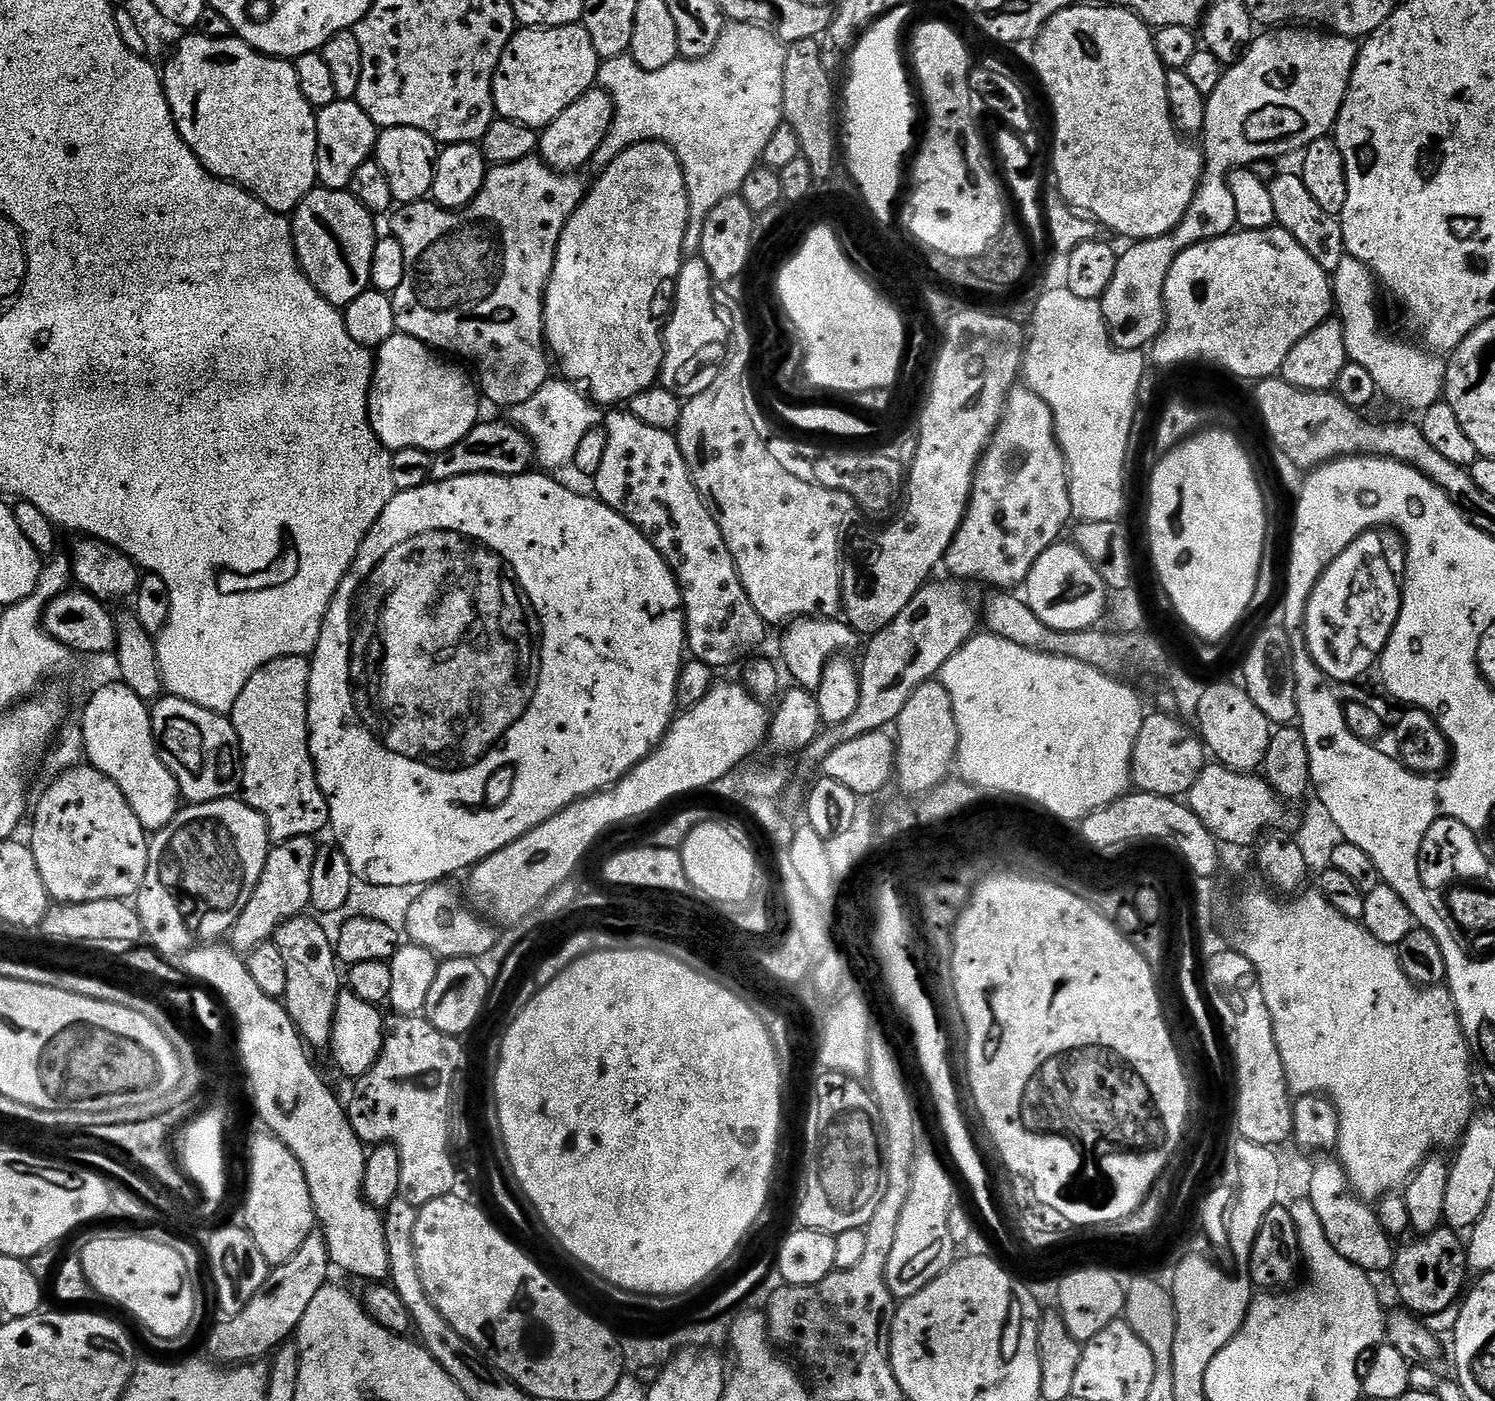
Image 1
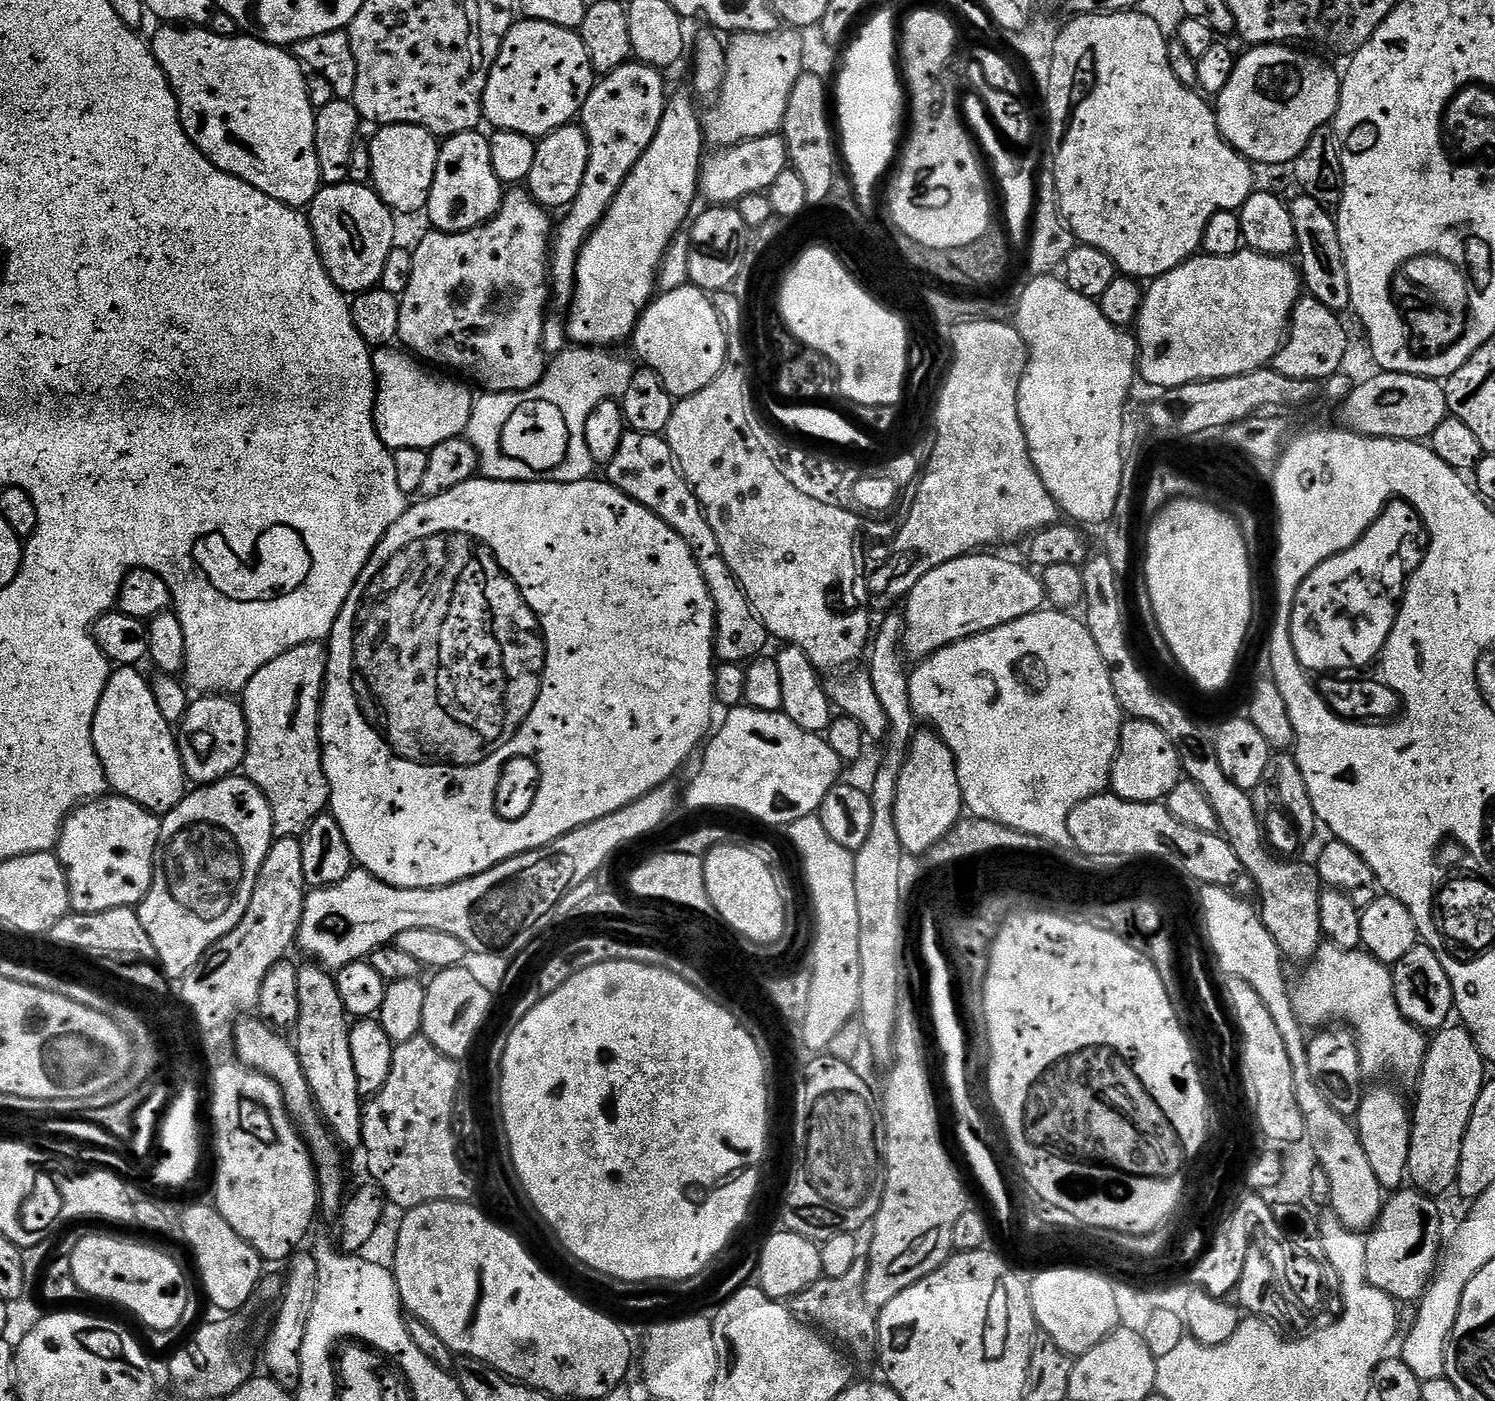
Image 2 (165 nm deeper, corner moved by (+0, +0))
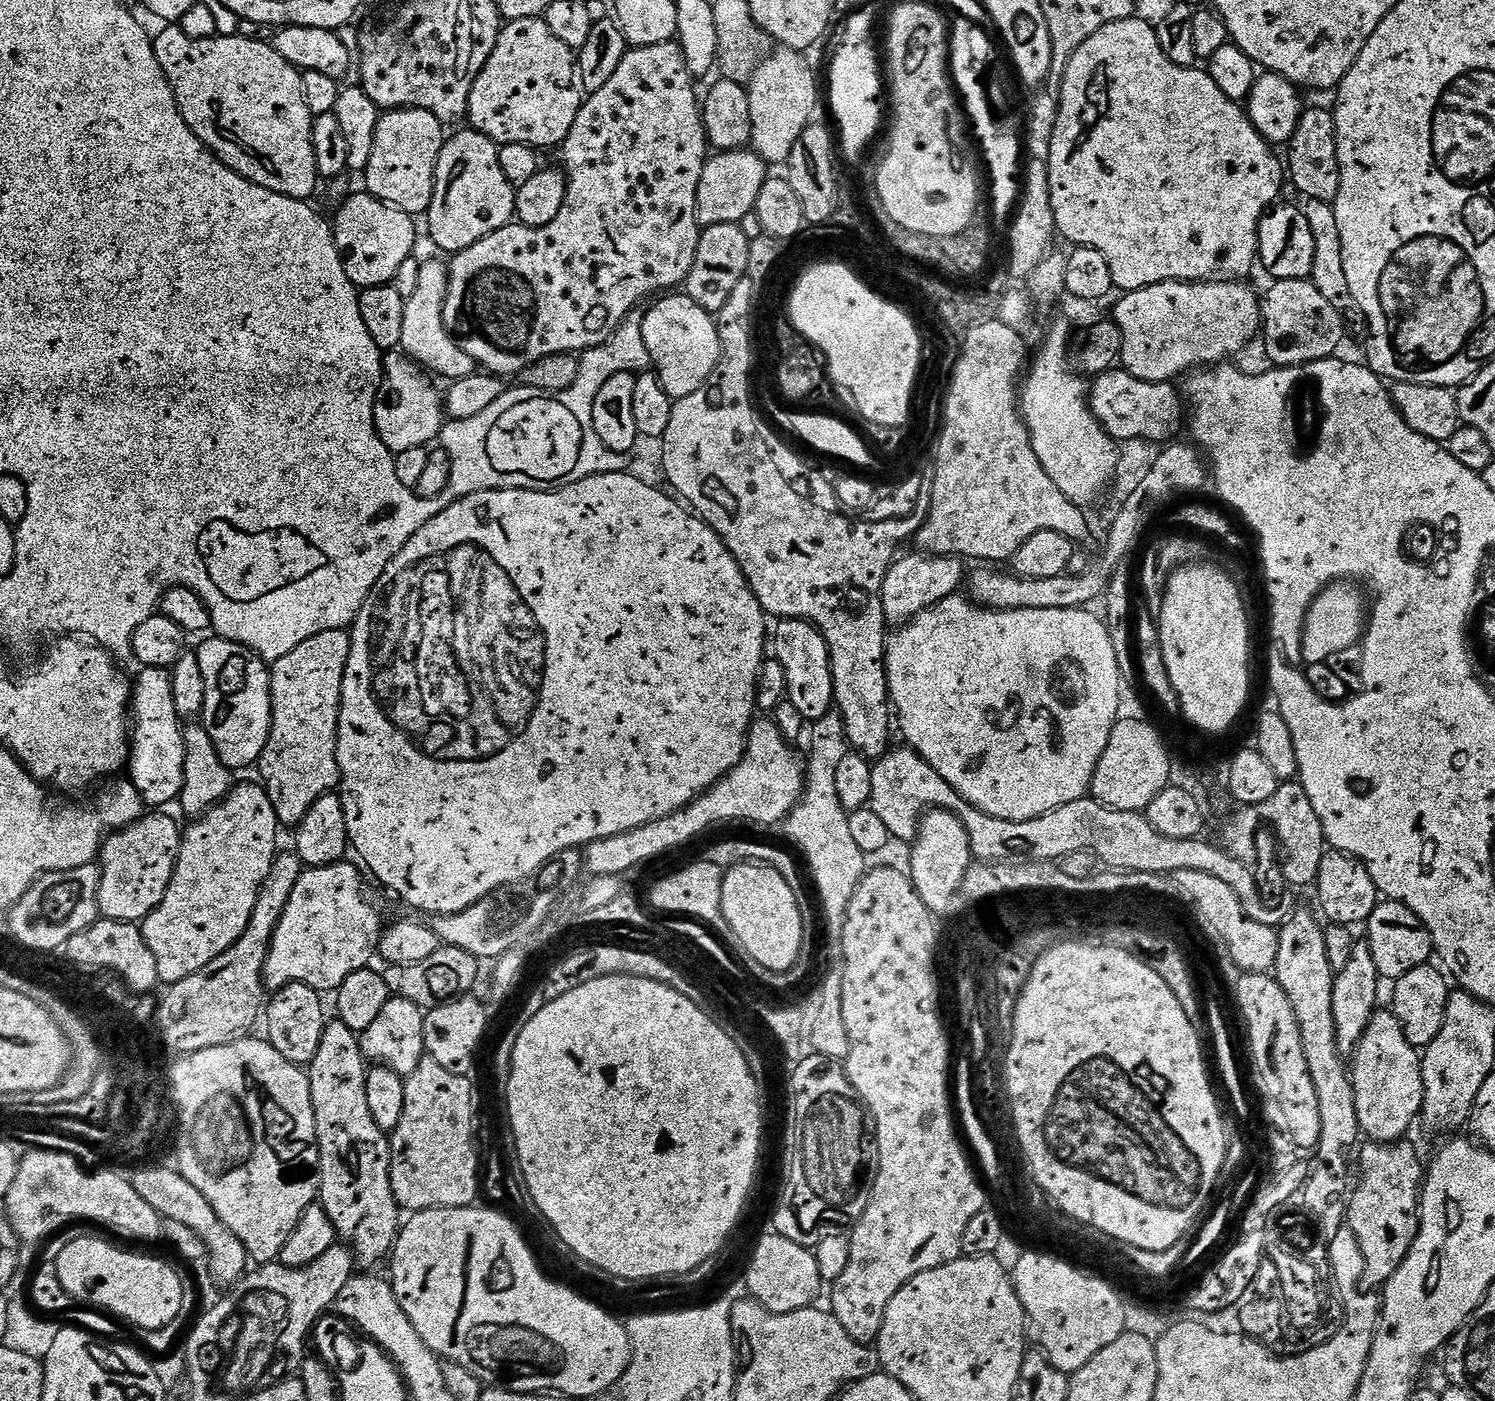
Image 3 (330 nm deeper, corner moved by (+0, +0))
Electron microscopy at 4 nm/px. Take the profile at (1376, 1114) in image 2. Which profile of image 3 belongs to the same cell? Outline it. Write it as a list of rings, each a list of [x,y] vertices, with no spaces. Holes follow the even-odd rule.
[[[1380,1008],[1371,1016],[1359,1046],[1352,1056],[1350,1075],[1353,1092],[1355,1093],[1355,1106],[1359,1131],[1373,1143],[1392,1143],[1403,1139],[1416,1117],[1421,1115],[1424,1107],[1423,1078],[1421,1074],[1421,1055],[1412,1048],[1406,1036],[1402,1033],[1401,1023],[1389,1009]]]

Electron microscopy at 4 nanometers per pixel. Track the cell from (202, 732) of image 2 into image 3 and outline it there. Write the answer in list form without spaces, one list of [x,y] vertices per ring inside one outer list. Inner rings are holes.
[[[213,635],[212,640],[204,640],[200,648],[195,649],[198,666],[202,666],[202,678],[206,678],[206,702],[202,713],[202,723],[206,734],[210,734],[210,742],[214,742],[214,750],[218,750],[218,758],[227,768],[239,770],[257,763],[262,750],[268,741],[272,725],[272,695],[270,694],[270,678],[272,673],[266,661],[256,652],[248,649],[246,644],[234,642],[231,638]]]

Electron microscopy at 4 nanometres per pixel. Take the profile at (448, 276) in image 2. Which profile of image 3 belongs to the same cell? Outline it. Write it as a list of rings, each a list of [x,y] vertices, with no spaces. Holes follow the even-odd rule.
[[[424,260],[418,270],[418,286],[414,294],[404,302],[402,338],[400,348],[405,356],[411,356],[421,368],[433,377],[445,376],[448,382],[464,379],[474,372],[470,354],[462,350],[458,341],[450,335],[444,324],[444,303],[448,293],[449,265],[440,260]]]

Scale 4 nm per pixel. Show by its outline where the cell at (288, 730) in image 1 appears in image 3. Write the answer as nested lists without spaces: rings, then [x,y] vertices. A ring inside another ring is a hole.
[[[327,628],[322,634],[314,634],[306,638],[306,642],[296,644],[294,650],[282,654],[282,658],[271,661],[272,725],[258,769],[262,787],[281,825],[299,824],[318,798],[339,785],[336,739],[342,674],[346,672],[349,656],[349,633],[343,628]]]

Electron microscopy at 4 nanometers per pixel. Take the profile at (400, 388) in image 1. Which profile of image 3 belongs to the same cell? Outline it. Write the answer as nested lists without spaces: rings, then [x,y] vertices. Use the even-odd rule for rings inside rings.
[[[392,350],[384,356],[384,377],[380,379],[380,383],[376,390],[376,405],[374,406],[374,422],[376,423],[376,435],[382,438],[382,442],[386,447],[391,450],[393,454],[401,452],[402,450],[414,450],[415,448],[422,448],[428,445],[431,445],[436,435],[441,432],[445,427],[444,420],[446,421],[446,405],[445,401],[442,399],[442,392],[439,392],[436,389],[437,381],[433,379],[431,375],[425,369],[421,368],[419,364],[416,363],[415,360],[412,359],[411,356],[405,356],[403,351],[400,350]]]

